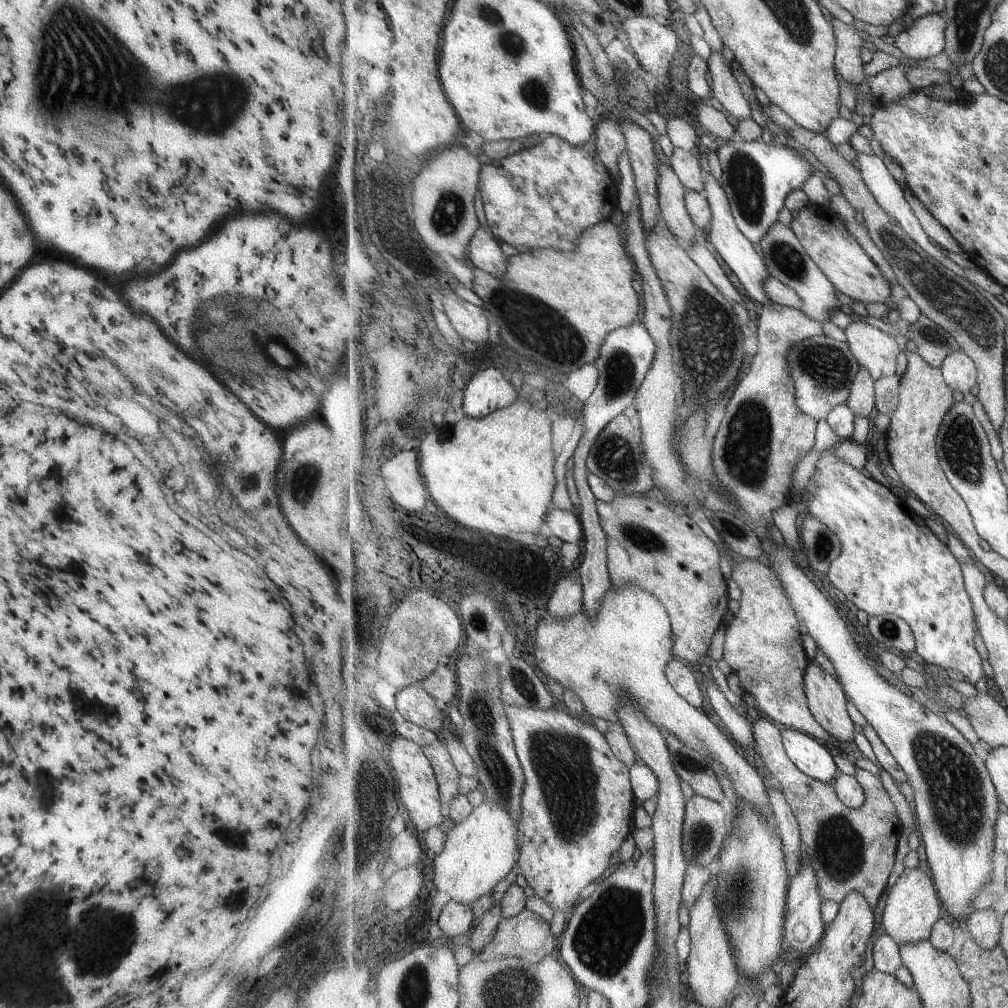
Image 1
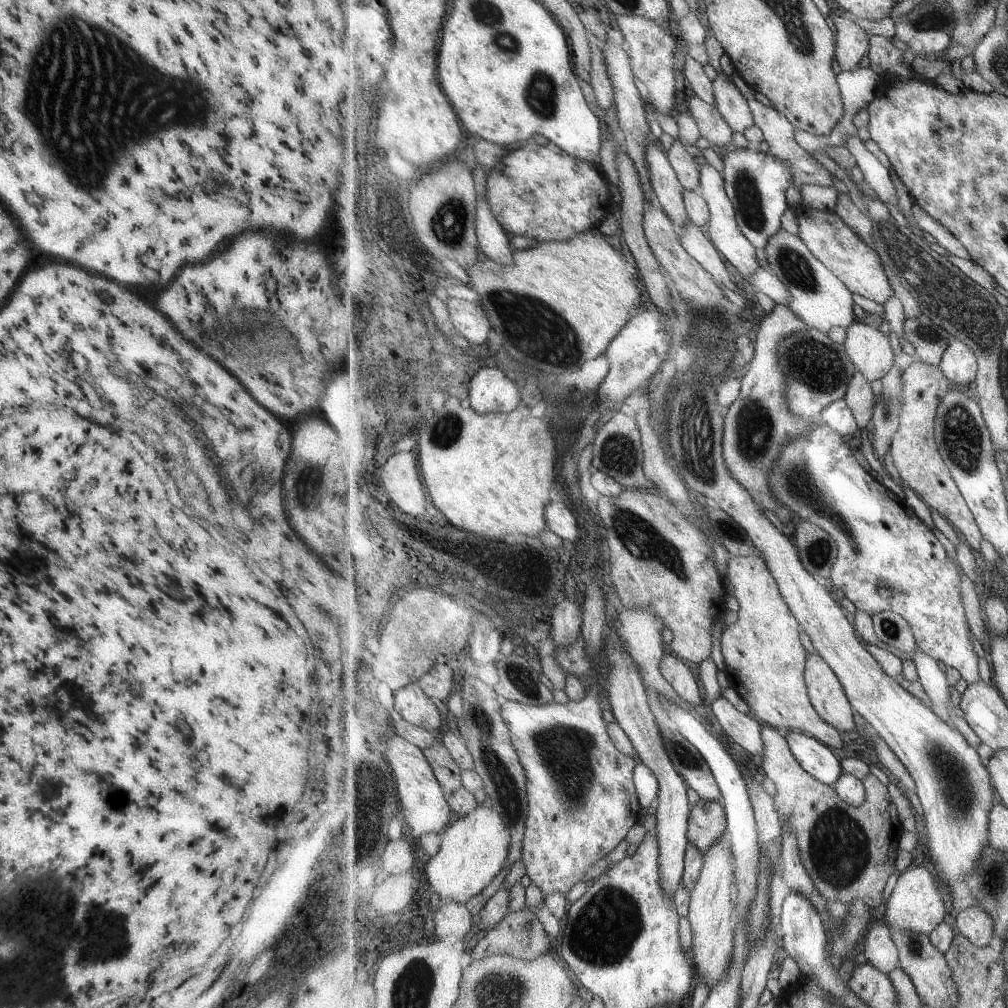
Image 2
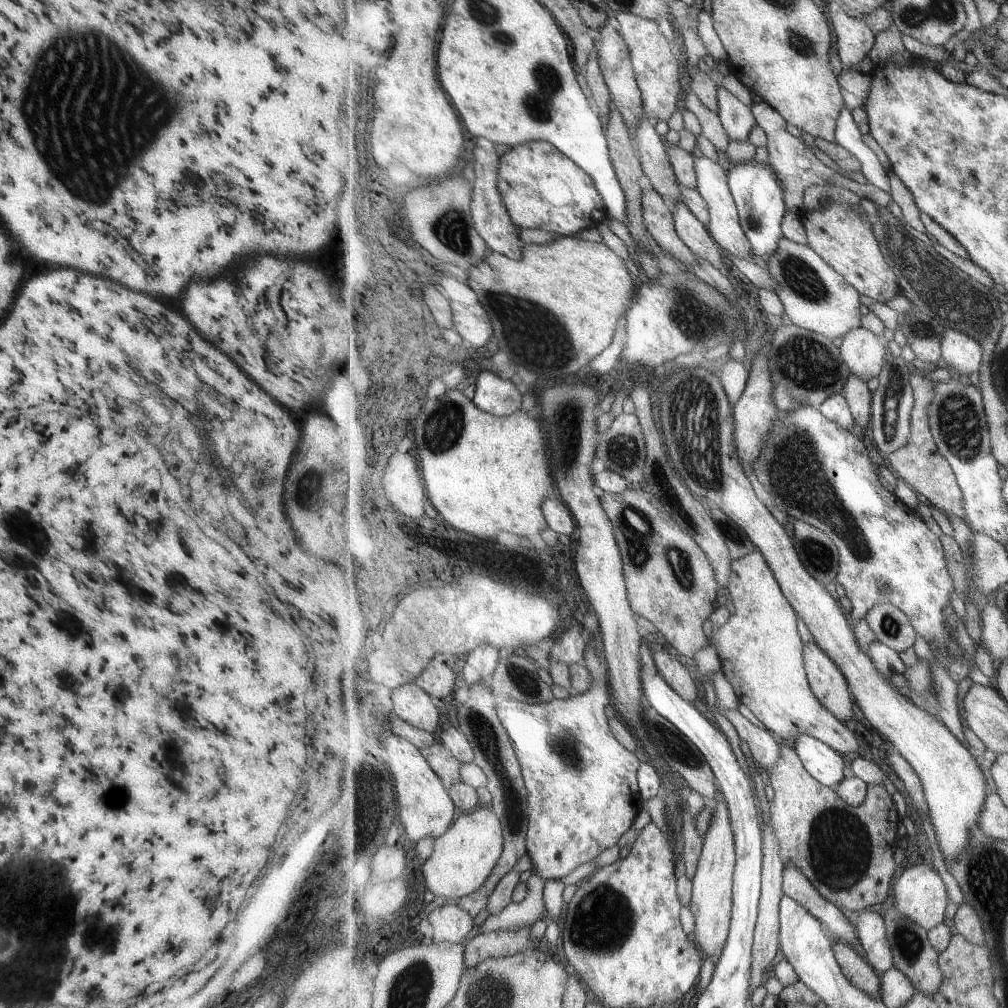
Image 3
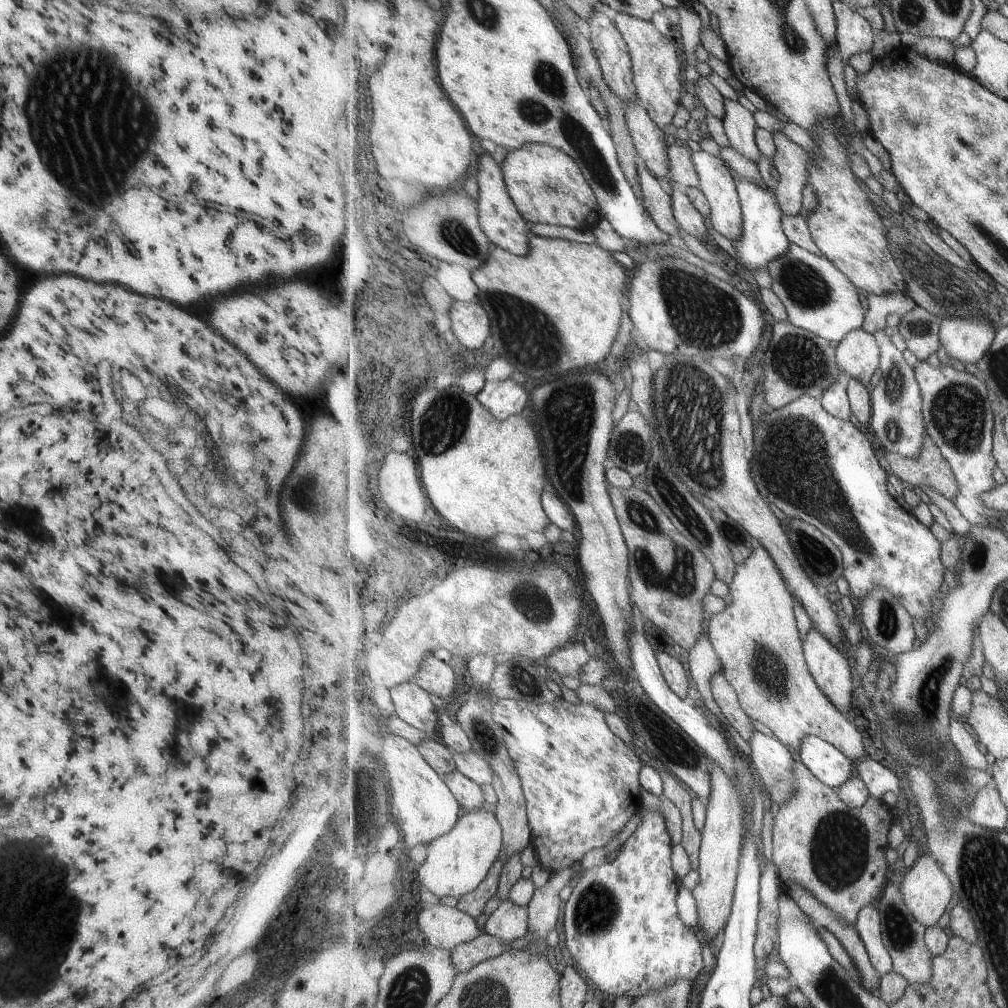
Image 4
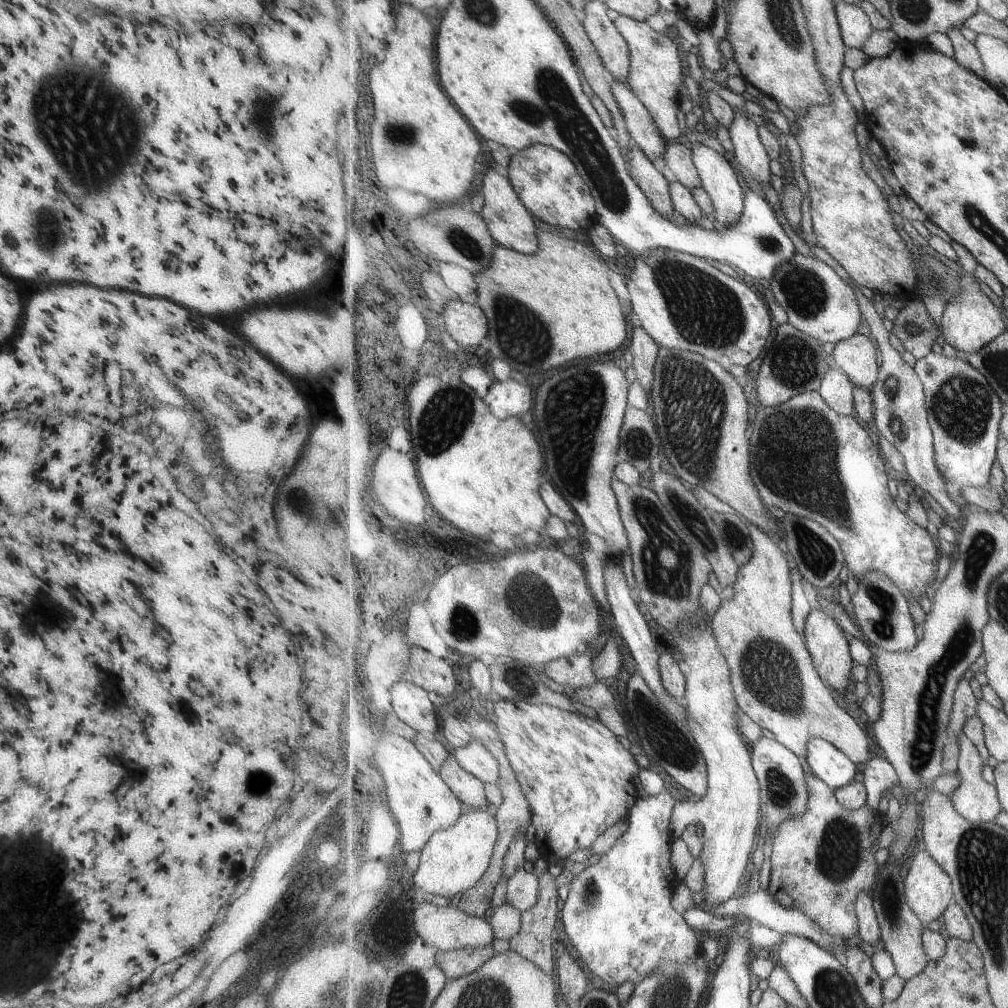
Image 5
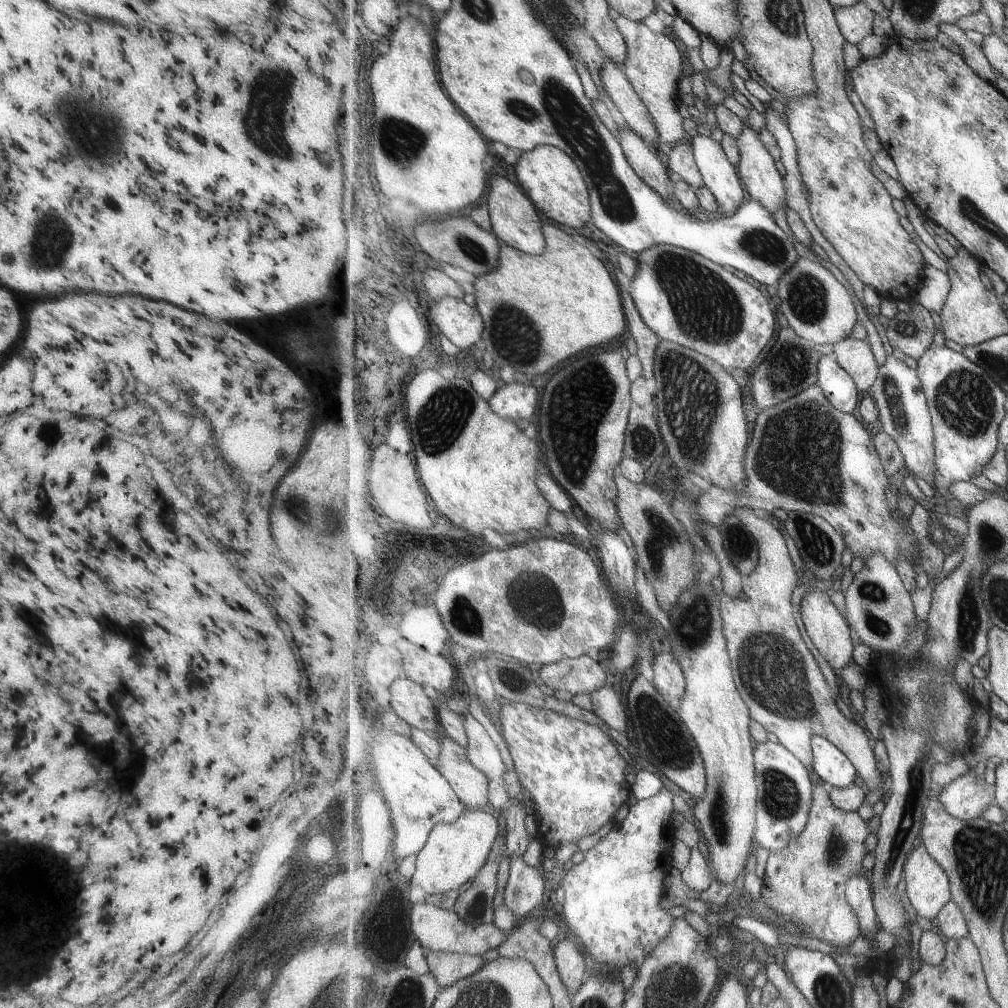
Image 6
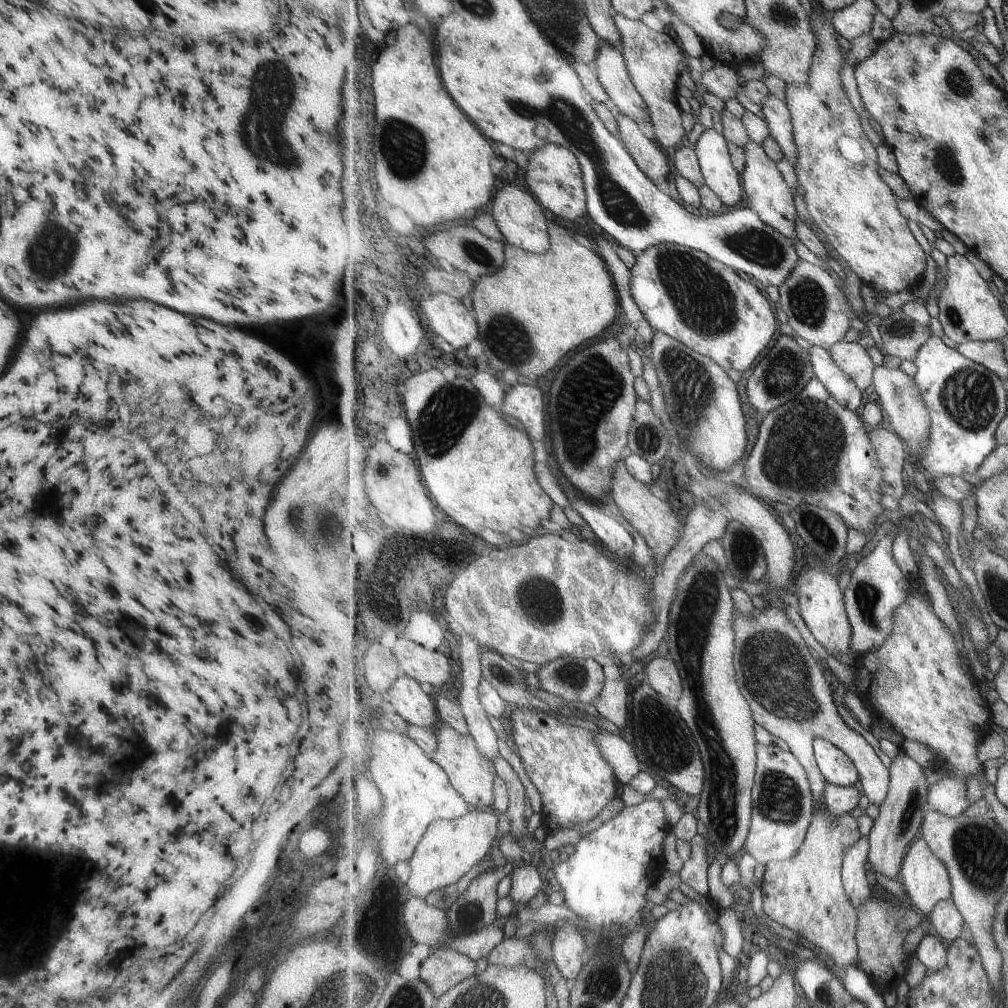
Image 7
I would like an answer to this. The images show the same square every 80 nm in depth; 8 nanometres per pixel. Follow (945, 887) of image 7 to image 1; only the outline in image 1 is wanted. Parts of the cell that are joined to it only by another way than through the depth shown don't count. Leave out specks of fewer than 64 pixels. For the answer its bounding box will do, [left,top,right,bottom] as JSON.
[881,868,943,945]

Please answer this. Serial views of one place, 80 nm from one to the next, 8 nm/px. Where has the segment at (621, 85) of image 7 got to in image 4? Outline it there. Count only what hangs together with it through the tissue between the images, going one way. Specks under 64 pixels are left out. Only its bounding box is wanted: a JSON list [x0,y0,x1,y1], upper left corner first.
[623,102,676,190]

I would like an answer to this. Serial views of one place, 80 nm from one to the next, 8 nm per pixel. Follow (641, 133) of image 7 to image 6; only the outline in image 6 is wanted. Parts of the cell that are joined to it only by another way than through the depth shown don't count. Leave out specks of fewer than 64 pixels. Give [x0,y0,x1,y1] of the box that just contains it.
[621,128,673,203]

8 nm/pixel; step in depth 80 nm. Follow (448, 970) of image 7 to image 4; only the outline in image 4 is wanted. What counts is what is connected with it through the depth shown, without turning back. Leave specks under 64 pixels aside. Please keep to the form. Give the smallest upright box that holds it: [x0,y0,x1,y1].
[451,933,510,973]

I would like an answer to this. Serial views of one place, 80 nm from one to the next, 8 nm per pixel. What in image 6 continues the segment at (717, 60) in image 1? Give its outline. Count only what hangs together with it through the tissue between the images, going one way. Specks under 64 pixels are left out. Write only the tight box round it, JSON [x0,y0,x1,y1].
[738,124,788,212]

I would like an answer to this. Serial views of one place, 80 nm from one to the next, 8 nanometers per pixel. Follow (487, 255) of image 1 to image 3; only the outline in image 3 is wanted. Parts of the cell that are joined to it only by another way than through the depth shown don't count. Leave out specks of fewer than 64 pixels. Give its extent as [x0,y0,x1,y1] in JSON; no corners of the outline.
[473,141,523,260]

